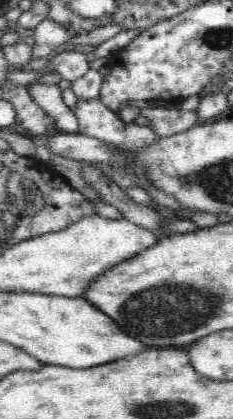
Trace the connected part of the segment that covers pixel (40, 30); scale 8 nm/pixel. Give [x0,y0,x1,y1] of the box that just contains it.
[33,19,82,60]

